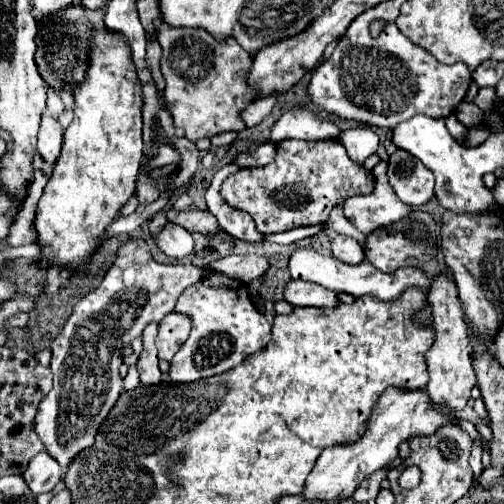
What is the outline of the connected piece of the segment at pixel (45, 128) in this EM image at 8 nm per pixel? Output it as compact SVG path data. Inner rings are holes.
M43 116L41 118L41 128L39 128L39 154L43 160L53 164L59 158L61 152L61 142L63 142L63 126L53 118L53 116Z

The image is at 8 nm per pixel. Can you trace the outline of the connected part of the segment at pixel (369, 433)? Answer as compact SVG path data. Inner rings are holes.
M387 388L377 406L375 406L375 414L371 416L365 434L351 446L333 446L323 450L323 454L317 458L317 464L313 468L313 472L307 476L307 486L303 486L301 496L305 500L321 500L321 502L331 502L335 498L349 498L355 488L375 470L383 468L387 462L397 458L397 446L403 440L409 440L411 436L417 434L433 434L435 430L439 430L445 424L453 424L457 422L463 430L467 430L471 434L471 438L481 438L479 432L475 432L475 426L463 418L457 416L447 416L439 410L433 408L431 398L427 394L427 390L395 390L395 388Z

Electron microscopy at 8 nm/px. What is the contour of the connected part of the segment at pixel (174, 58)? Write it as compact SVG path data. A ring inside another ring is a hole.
M165 22L157 30L163 48L161 72L165 76L165 102L175 126L185 130L185 138L197 142L219 132L241 132L245 128L239 112L255 100L255 90L247 84L253 54L247 54L235 40L215 42L205 30L171 28Z

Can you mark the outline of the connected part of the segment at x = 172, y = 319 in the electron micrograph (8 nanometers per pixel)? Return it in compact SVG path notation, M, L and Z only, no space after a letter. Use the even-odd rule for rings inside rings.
M171 312L159 322L159 334L157 334L157 350L161 360L171 360L175 352L181 348L181 344L189 338L191 320L185 314Z

